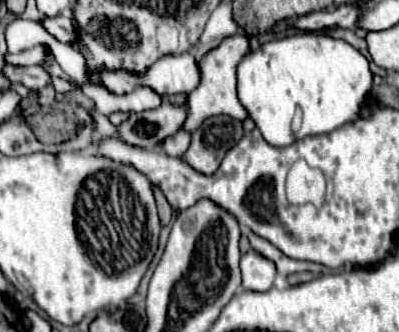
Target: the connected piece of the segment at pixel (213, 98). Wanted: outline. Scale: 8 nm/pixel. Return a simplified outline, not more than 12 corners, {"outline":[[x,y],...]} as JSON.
{"outline":[[244,33],[226,37],[198,63],[186,93],[192,135],[206,119],[250,117],[236,93],[236,67],[250,53]]}

